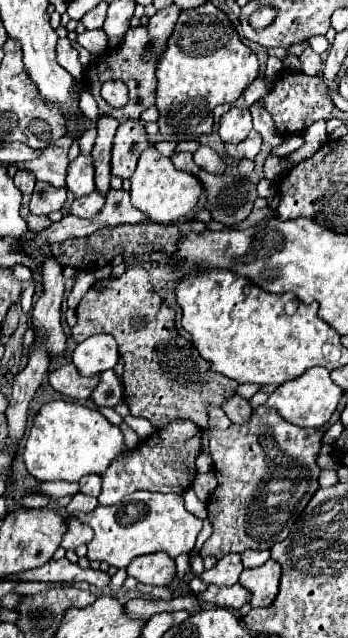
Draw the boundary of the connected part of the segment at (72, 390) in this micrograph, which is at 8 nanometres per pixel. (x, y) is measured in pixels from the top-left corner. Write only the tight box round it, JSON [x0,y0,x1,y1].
[48,363,100,399]

